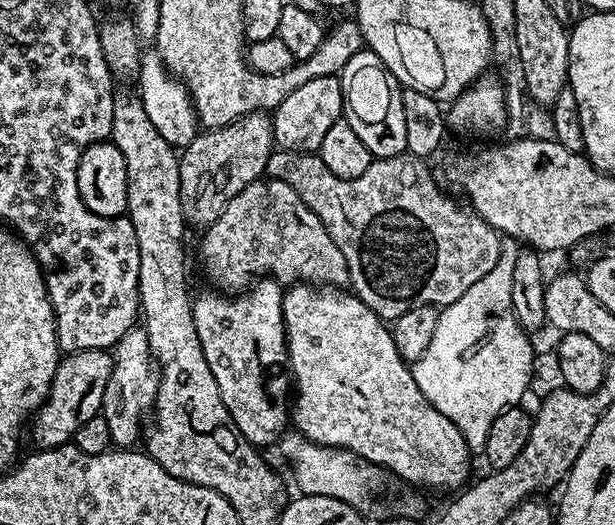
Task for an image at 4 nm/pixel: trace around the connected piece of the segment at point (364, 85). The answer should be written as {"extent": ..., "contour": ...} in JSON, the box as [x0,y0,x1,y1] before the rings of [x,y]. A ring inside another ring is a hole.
{"extent":[340,50,408,160],"contour":[[[363,50],[352,54],[340,73],[342,82],[342,114],[356,130],[360,142],[368,146],[375,158],[383,160],[401,156],[406,152],[408,133],[404,127],[403,87],[393,74],[380,62],[376,53]]]}

